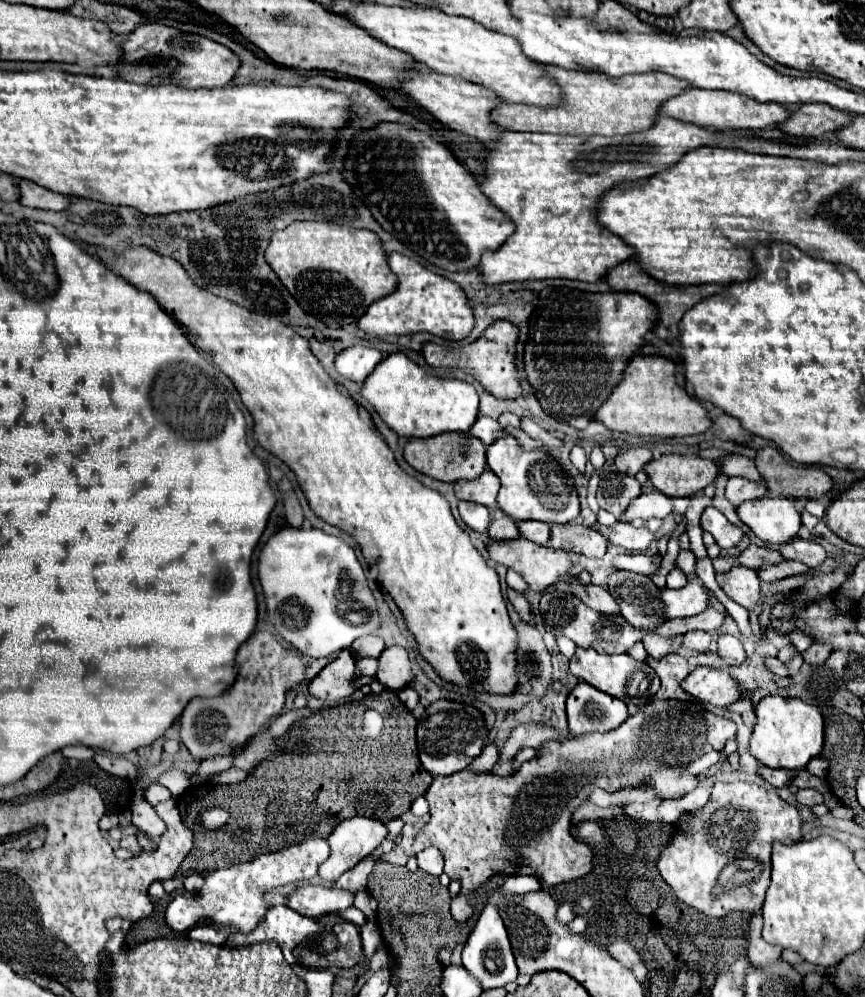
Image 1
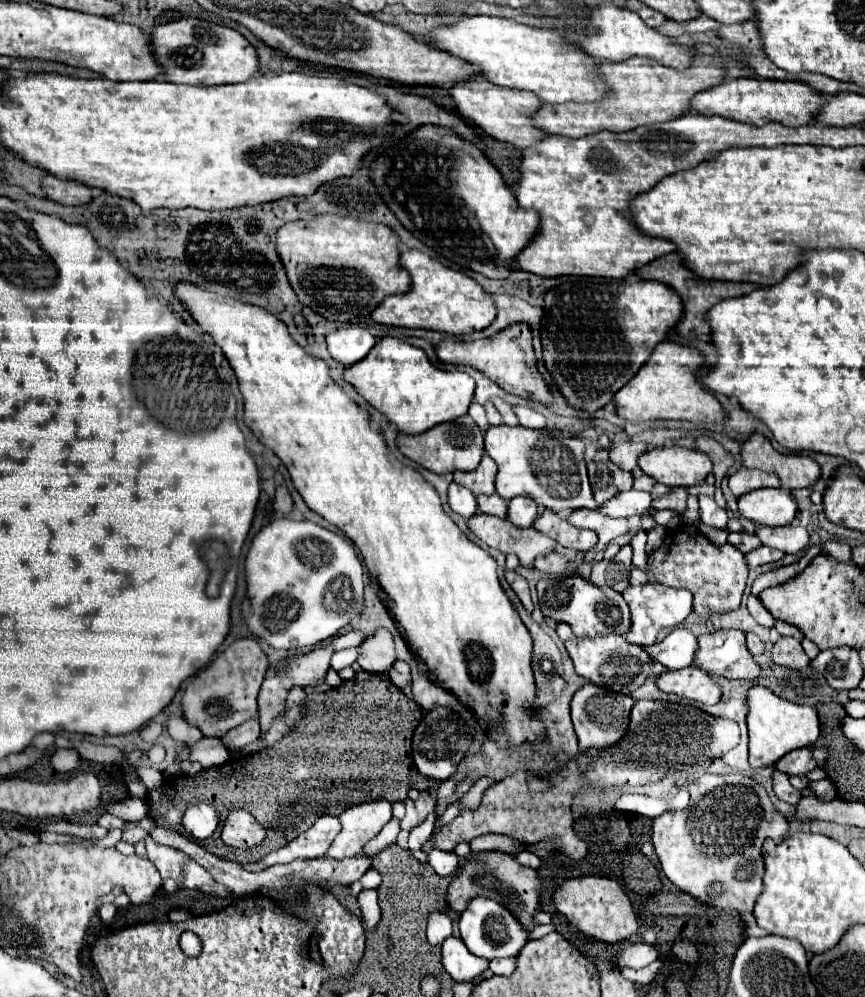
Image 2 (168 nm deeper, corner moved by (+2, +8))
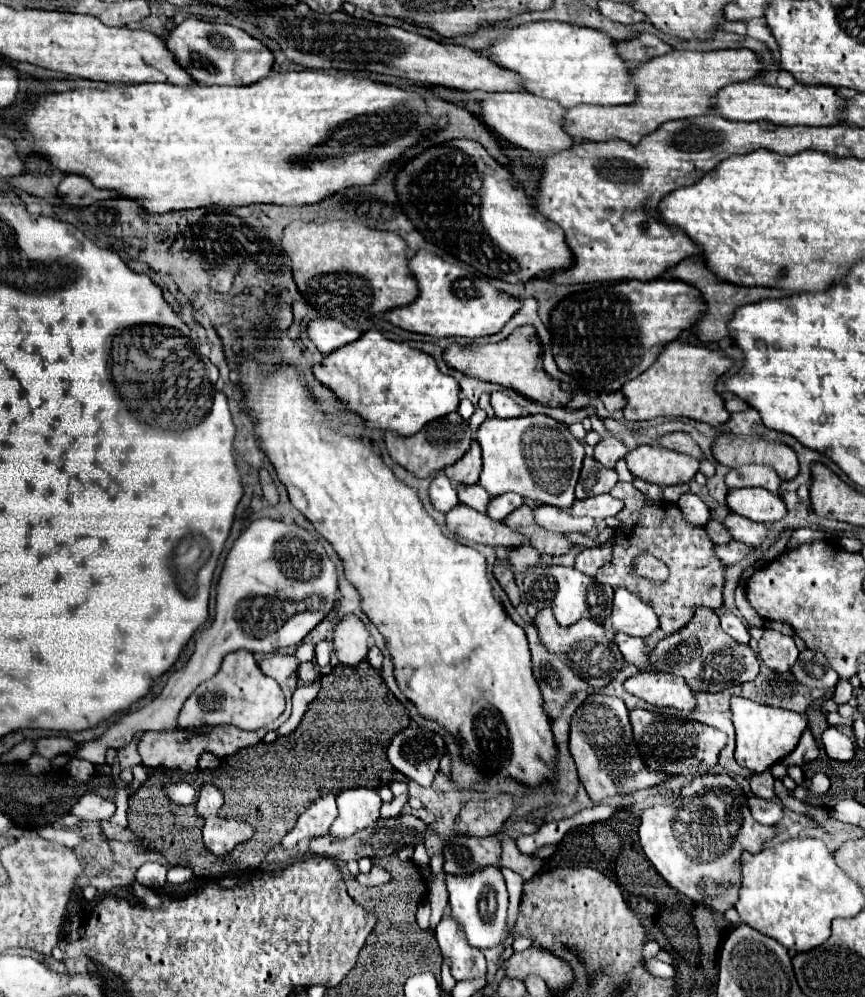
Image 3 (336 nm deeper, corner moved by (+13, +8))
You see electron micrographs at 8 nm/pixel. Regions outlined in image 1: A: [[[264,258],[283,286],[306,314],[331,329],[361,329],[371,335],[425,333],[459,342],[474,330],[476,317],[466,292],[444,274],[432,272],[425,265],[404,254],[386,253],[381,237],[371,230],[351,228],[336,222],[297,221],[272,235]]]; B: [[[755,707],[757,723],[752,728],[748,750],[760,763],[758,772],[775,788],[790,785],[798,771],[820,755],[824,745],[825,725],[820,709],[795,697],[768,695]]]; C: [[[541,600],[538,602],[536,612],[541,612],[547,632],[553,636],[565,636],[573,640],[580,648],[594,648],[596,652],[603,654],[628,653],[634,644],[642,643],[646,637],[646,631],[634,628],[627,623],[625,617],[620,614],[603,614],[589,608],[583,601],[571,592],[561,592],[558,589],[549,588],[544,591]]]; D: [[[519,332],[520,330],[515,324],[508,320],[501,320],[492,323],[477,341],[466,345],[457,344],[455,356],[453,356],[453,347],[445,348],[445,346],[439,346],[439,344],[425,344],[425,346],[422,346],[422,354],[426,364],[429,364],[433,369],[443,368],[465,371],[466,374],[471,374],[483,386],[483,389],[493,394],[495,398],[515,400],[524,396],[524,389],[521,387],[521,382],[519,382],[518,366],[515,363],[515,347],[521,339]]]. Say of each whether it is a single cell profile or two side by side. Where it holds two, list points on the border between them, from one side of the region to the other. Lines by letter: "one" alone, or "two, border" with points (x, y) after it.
A: two, border (388, 254), (387, 264), (397, 276), (396, 287), (368, 307), (357, 320), (357, 327)
B: two, border (760, 765), (795, 769), (797, 771)
C: one
D: one

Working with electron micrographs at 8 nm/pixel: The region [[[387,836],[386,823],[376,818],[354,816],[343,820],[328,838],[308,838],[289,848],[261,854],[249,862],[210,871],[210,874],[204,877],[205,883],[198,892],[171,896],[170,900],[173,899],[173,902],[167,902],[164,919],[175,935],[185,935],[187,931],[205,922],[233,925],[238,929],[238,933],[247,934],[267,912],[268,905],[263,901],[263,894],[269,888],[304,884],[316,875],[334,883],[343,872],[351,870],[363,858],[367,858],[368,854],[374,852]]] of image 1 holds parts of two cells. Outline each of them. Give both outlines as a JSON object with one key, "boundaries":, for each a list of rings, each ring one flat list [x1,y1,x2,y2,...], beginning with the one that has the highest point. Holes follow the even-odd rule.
{"boundaries":[[[354,816,343,820,326,838,331,852,319,865,318,876,327,882,336,882,343,872,374,852,387,836,386,823,376,818]],[[314,837,277,852,261,854,249,862,212,870,204,877,205,883,198,892,171,896,173,902,167,902,164,919,175,935,185,935,187,931,205,922,233,925,238,933,247,934,267,912,268,905,263,901,263,894,269,888,310,881,318,875,319,865,329,858,330,852,331,847,326,838]]]}

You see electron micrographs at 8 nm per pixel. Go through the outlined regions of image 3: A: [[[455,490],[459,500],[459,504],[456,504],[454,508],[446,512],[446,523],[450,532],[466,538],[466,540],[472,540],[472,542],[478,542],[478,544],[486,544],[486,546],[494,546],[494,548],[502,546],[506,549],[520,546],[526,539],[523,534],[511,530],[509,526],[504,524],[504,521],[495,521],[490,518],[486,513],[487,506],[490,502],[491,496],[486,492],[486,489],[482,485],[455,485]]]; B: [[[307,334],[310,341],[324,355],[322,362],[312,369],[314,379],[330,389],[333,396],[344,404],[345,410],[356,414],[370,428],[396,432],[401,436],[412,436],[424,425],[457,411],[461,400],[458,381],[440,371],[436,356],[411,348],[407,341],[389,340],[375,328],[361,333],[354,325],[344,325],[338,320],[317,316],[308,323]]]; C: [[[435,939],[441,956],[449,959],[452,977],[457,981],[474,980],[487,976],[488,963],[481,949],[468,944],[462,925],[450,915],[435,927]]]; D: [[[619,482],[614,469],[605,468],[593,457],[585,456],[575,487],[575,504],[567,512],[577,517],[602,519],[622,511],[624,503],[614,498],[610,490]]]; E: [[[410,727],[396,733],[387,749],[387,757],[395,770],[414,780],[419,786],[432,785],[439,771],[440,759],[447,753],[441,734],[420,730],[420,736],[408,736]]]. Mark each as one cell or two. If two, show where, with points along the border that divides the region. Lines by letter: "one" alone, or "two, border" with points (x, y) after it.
A: two, border (459, 503), (465, 503), (484, 513)
B: two, border (361, 333), (356, 340), (340, 345), (324, 355)
C: one
D: two, border (609, 493), (598, 493), (590, 497), (577, 499)
E: one

